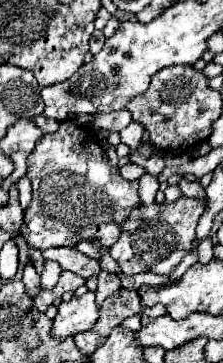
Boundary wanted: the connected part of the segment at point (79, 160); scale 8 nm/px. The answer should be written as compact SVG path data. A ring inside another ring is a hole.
M63 121L59 131L45 135L35 151L27 159L27 177L33 183L33 199L25 209L21 235L29 247L45 251L49 247L77 247L79 241L99 239L101 247L109 249L115 239L119 239L121 223L127 219L129 211L141 207L139 181L127 181L119 175L119 169L109 163L103 147L97 143L93 131L77 127L73 121Z

